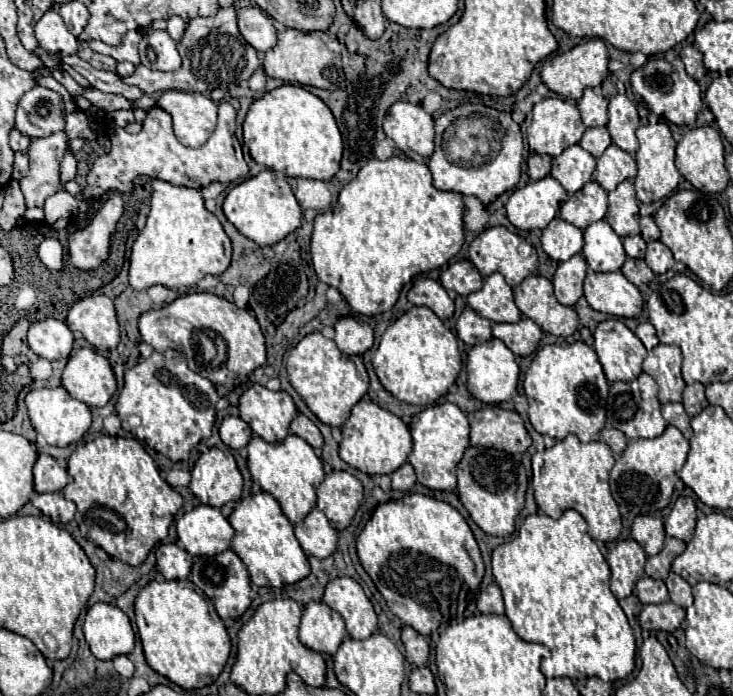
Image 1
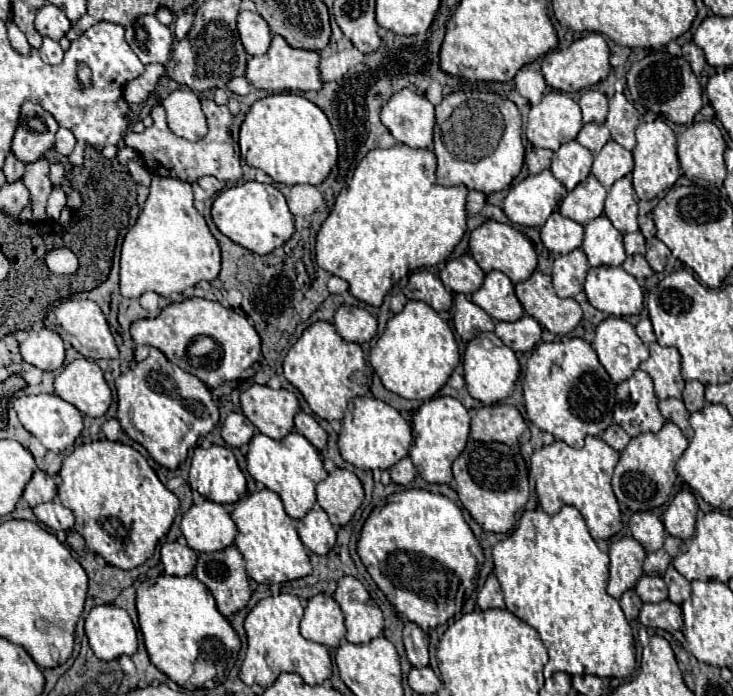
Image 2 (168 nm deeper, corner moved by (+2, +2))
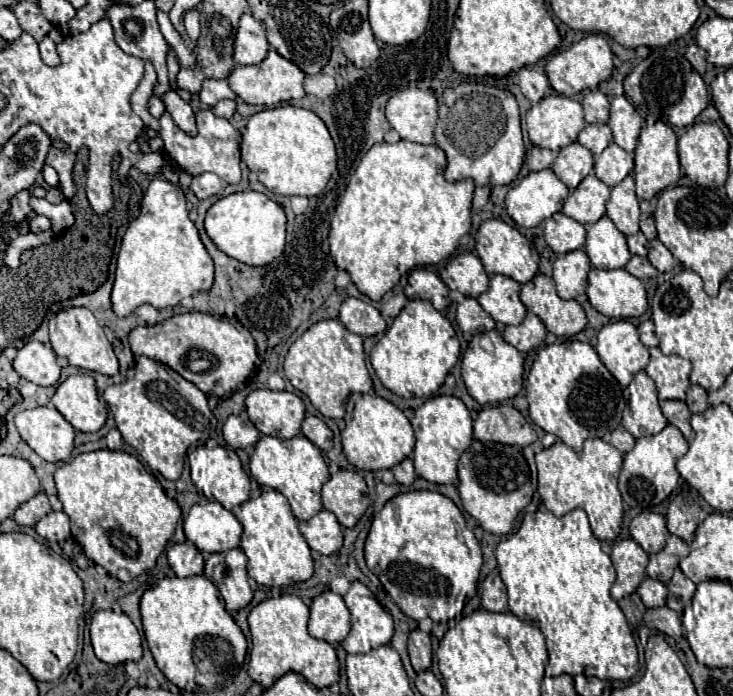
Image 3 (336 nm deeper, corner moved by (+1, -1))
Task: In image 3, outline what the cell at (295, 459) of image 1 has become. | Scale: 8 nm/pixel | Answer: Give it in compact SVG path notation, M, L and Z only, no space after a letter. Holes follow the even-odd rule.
M296 435L292 439L262 437L254 445L254 453L250 457L250 473L260 485L280 491L288 499L292 513L298 521L308 521L318 511L322 511L320 491L322 491L322 485L330 479L330 473L322 457L322 451L304 435Z

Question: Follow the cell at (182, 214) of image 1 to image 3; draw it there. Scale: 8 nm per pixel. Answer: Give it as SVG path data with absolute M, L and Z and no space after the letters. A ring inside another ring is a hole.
M154 179L148 185L148 191L142 199L142 211L140 217L130 223L122 247L118 253L118 265L116 265L116 281L112 287L112 309L118 317L132 315L136 307L148 303L156 309L164 307L174 307L178 305L184 297L190 297L198 291L208 291L214 281L214 263L206 251L206 247L200 241L196 225L188 219L188 209L186 209L186 199L184 193L178 185L166 181L166 179Z

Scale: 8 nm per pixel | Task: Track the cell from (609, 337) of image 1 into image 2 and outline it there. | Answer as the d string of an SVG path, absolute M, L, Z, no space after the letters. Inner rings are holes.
M615 316L599 322L595 330L593 350L597 352L599 362L613 382L631 378L639 364L649 356L649 348L635 334L635 328L625 318Z

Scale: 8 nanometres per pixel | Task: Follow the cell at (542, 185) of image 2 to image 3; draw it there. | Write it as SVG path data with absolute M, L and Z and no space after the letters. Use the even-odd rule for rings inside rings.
M552 169L528 173L506 193L506 211L516 225L538 227L562 209L568 193L568 187Z

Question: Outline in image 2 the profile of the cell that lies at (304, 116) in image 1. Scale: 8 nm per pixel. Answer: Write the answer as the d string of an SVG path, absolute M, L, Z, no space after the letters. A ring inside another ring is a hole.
M277 92L249 108L241 124L241 156L249 166L265 170L275 182L321 184L337 164L337 140L325 112L301 94Z

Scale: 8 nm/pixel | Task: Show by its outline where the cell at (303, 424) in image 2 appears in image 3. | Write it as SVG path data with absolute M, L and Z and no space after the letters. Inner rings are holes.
M306 415L306 419L302 421L302 433L304 433L318 449L322 449L322 451L332 449L332 431L330 431L330 427L328 427L322 419L318 419L318 417L314 417L314 415Z

